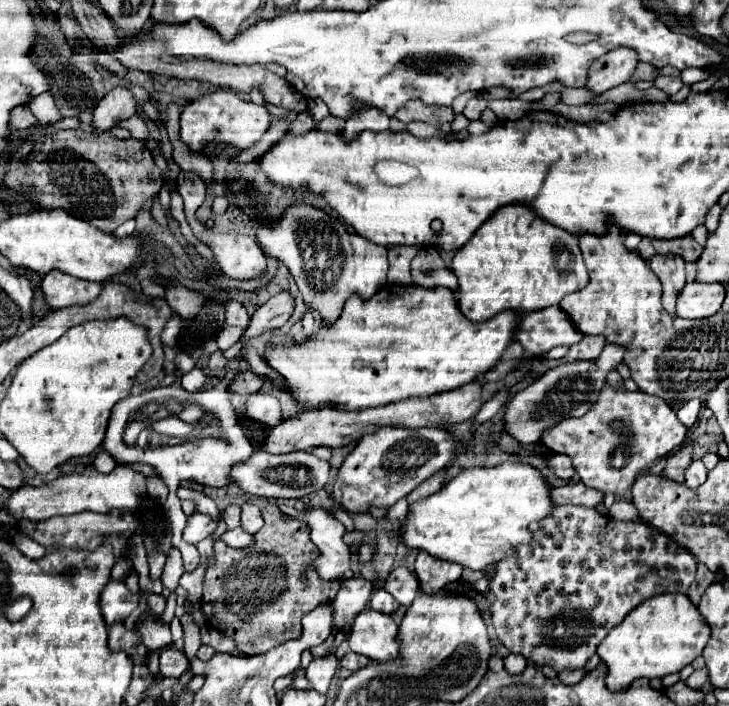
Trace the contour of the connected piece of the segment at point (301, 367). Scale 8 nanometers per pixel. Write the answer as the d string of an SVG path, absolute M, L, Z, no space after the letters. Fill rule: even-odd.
M387 284L365 302L359 296L351 296L345 302L339 320L329 328L321 328L321 332L305 344L295 348L267 348L265 356L269 366L287 380L295 400L301 402L303 408L305 404L309 408L331 404L345 410L365 410L407 398L427 398L477 380L499 362L517 334L519 320L515 310L505 310L491 320L471 322L459 310L455 292L449 288L427 290Z

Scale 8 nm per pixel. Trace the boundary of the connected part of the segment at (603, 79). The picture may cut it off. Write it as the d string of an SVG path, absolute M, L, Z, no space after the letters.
M615 48L601 56L591 68L587 78L587 88L595 94L603 94L623 82L629 82L639 64L639 54L631 48Z

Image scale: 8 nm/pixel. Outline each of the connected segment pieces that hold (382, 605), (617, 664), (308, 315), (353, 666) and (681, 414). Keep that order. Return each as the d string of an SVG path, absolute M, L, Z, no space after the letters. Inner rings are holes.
M375 588L369 608L385 612L385 614L393 614L399 608L399 604L397 604L397 600L393 600L393 596L385 588Z
M661 594L639 604L599 644L597 654L607 664L609 688L627 688L637 678L663 678L691 664L709 642L711 628L687 594Z
M307 311L302 319L303 334L305 338L309 338L312 334L319 331L320 327L317 327L317 317L312 311Z
M347 652L343 656L343 660L341 660L341 666L347 668L347 670L351 670L351 672L357 672L359 668L365 668L367 664L369 664L369 658L365 658L361 654L355 654L355 652Z
M697 398L687 400L687 402L685 402L685 404L679 408L677 418L679 418L679 422L681 422L683 426L691 428L691 426L695 424L697 416L699 416L699 410L701 410L701 400L697 400Z

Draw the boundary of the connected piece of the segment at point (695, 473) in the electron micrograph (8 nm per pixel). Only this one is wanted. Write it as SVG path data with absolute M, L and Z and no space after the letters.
M695 460L695 462L687 468L687 472L685 472L685 484L687 484L689 488L701 486L701 484L705 482L705 478L707 478L707 468L703 466L701 460Z

